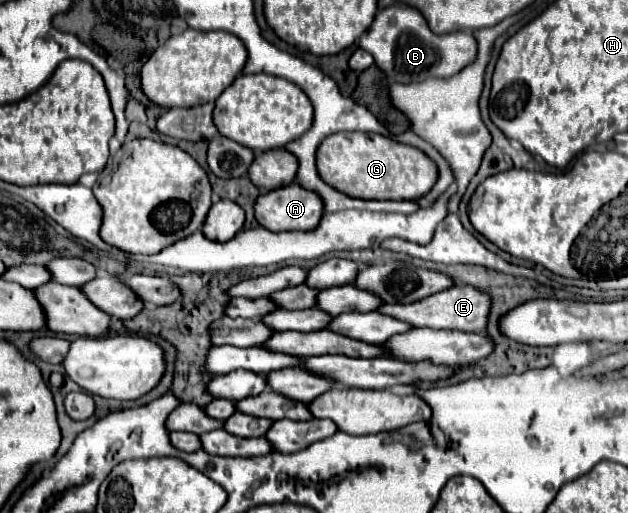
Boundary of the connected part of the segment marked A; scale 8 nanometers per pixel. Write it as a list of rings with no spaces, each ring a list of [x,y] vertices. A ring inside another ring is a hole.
[[[298,183],[266,191],[256,201],[256,221],[270,231],[310,231],[322,215],[322,197]]]

